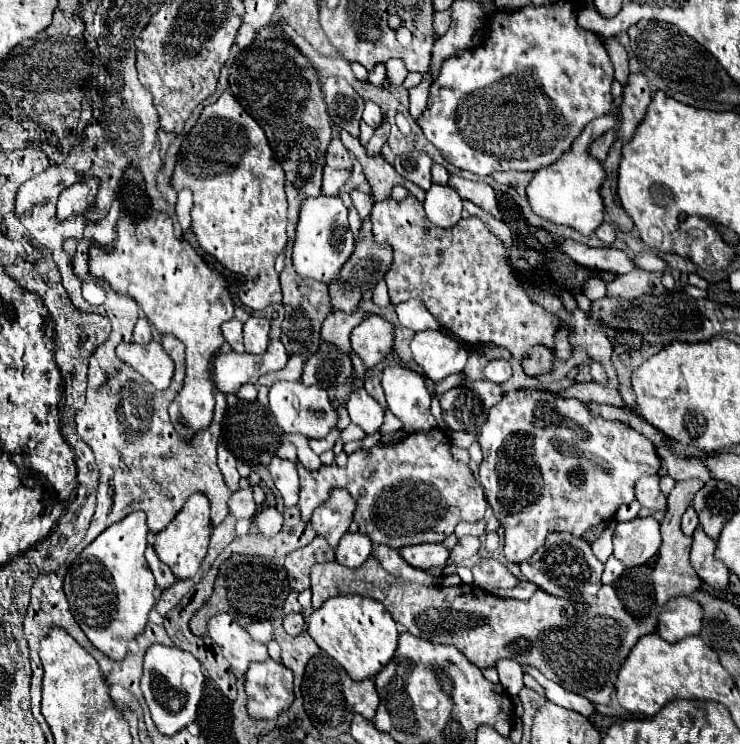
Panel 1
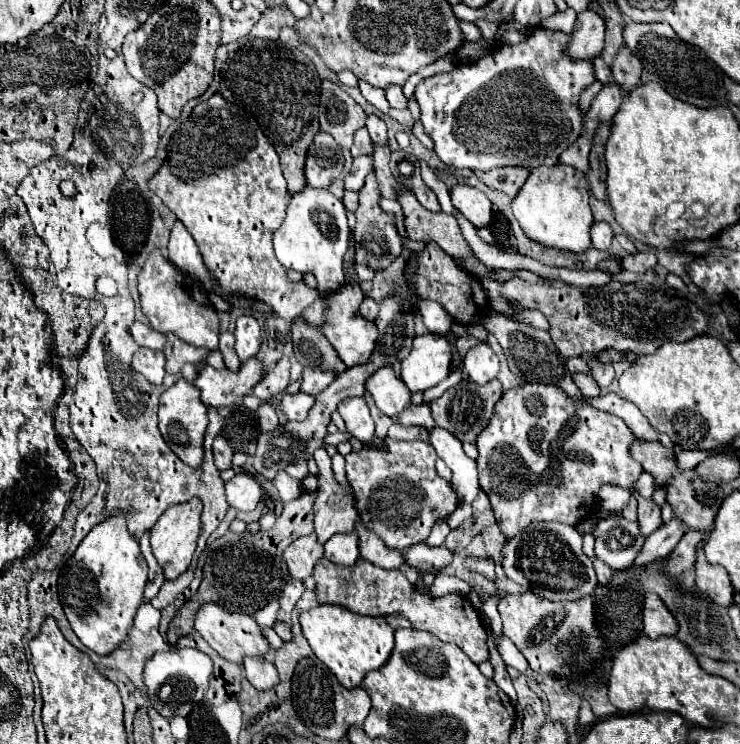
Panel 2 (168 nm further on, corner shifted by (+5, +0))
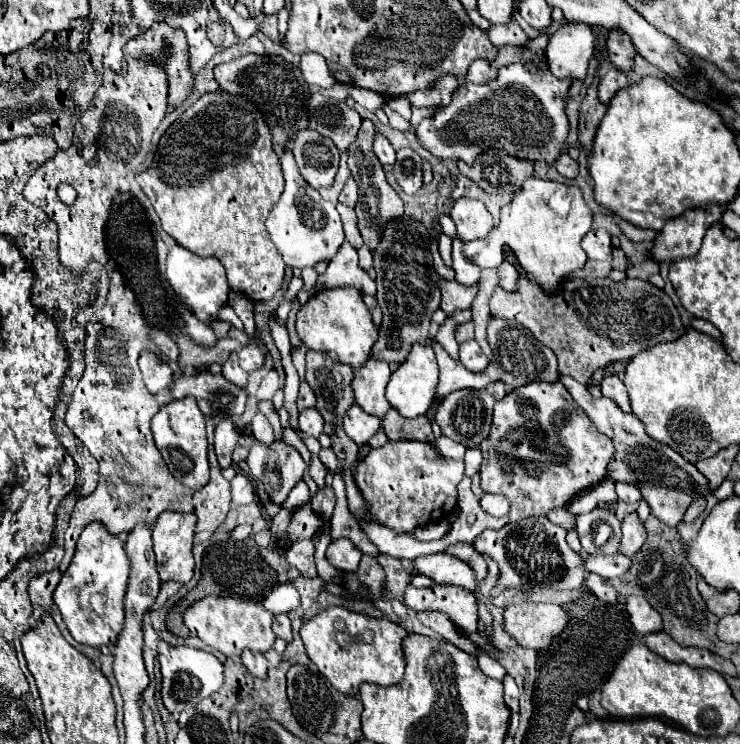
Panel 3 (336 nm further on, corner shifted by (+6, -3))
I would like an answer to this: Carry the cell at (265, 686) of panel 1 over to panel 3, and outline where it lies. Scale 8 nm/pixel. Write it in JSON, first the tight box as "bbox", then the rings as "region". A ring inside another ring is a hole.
{"bbox":[242,651,268,679],"region":[[[244,651],[242,653],[242,663],[246,665],[246,669],[250,671],[252,677],[258,679],[266,679],[266,671],[268,671],[268,661],[264,659],[262,653],[254,653],[254,651]]]}

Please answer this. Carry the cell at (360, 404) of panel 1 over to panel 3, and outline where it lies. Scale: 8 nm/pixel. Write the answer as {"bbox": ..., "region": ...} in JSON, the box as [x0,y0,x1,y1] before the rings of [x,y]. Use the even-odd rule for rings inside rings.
{"bbox":[344,403,380,445],"region":[[[356,403],[348,409],[348,415],[344,415],[344,431],[356,445],[368,443],[368,439],[378,431],[378,427],[380,419],[368,415]]]}

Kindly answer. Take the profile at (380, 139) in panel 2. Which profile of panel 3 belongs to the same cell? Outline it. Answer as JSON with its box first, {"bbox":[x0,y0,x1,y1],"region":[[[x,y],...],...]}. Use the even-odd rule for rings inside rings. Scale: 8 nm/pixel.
{"bbox":[374,133,396,167],"region":[[[376,133],[376,139],[374,139],[374,153],[378,157],[378,161],[386,167],[386,165],[392,165],[396,161],[396,153],[394,153],[394,147],[392,143],[382,135],[382,133]]]}

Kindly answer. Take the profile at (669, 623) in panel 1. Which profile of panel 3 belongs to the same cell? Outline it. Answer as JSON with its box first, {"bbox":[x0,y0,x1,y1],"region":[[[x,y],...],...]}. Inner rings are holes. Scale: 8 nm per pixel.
{"bbox":[626,597,662,635],"region":[[[628,597],[626,611],[630,613],[630,621],[640,635],[648,635],[652,631],[662,631],[660,613],[644,599],[644,597]]]}

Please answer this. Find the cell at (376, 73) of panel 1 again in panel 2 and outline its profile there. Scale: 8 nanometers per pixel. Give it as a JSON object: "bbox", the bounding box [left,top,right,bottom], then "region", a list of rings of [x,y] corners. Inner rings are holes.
{"bbox":[359,80,391,114],"region":[[[359,80],[359,89],[369,104],[373,104],[377,110],[381,110],[383,114],[389,114],[389,110],[391,110],[391,106],[389,106],[389,102],[387,102],[387,98],[385,98],[385,91],[381,88],[375,88],[368,84],[365,81]]]}

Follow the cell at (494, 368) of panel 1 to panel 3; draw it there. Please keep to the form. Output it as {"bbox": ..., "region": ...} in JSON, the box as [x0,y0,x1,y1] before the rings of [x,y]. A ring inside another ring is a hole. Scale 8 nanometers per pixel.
{"bbox":[460,341,490,373],"region":[[[466,341],[460,345],[460,363],[472,373],[484,373],[490,361],[476,341]]]}

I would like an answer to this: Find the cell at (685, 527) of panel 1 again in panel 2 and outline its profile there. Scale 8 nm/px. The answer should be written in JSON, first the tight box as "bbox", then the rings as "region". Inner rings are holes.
{"bbox":[631,518,685,566],"region":[[[671,518],[657,532],[647,536],[647,540],[643,542],[643,546],[631,566],[643,566],[643,564],[649,564],[649,562],[655,562],[655,560],[667,556],[675,548],[675,544],[681,540],[683,532],[685,532],[685,526],[679,520]]]}

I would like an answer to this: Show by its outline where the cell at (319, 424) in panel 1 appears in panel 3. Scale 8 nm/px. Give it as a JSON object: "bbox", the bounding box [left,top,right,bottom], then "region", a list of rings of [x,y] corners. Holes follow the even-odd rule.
{"bbox":[298,407,322,437],"region":[[[314,407],[304,409],[304,411],[298,413],[298,425],[304,433],[318,437],[322,433],[322,415]]]}

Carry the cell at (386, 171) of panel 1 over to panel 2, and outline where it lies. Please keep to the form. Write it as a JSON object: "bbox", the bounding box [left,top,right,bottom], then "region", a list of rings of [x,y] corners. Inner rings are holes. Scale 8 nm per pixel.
{"bbox":[399,190,495,278],"region":[[[401,190],[399,204],[403,206],[403,212],[405,212],[405,226],[409,228],[409,232],[407,232],[409,238],[413,238],[413,240],[425,240],[425,242],[437,242],[449,256],[459,256],[463,260],[463,266],[469,268],[469,270],[475,270],[481,278],[489,278],[495,272],[495,270],[489,270],[485,264],[481,264],[477,260],[477,256],[473,254],[473,250],[469,248],[469,244],[461,236],[459,224],[457,224],[457,220],[453,216],[449,216],[445,212],[429,212],[429,210],[425,210],[417,202],[417,198],[411,192],[407,192],[407,190]]]}

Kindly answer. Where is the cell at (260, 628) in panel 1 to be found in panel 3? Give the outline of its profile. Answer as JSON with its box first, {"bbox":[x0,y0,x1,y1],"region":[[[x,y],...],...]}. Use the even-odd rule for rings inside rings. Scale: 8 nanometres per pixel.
{"bbox":[262,583,300,617],"region":[[[282,583],[278,585],[272,593],[266,595],[262,607],[272,613],[274,617],[276,615],[282,615],[282,613],[290,613],[292,609],[296,609],[300,605],[300,595],[298,591],[292,587],[292,583]]]}

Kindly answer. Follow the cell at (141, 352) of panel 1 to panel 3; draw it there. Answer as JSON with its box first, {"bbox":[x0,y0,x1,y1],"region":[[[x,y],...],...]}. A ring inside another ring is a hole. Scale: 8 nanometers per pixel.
{"bbox":[138,351,174,393],"region":[[[142,351],[138,365],[140,365],[140,371],[144,375],[144,383],[150,393],[158,393],[158,391],[166,389],[174,379],[172,377],[174,371],[170,369],[170,365],[154,351]]]}

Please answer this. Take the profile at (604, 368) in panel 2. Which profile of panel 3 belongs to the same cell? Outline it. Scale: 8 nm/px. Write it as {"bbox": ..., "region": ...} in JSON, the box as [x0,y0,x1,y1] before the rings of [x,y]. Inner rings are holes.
{"bbox":[600,375,630,411],"region":[[[608,375],[600,383],[601,393],[604,397],[610,397],[618,403],[618,407],[624,407],[624,411],[630,411],[630,401],[624,383],[616,375]]]}

